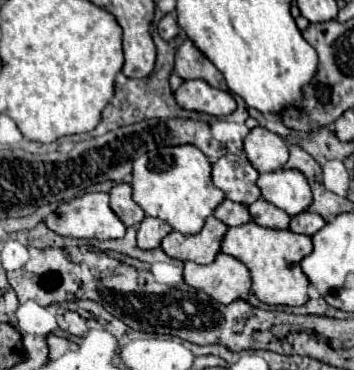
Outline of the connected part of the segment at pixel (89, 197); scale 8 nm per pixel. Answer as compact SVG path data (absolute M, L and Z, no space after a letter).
M90 192L84 196L78 196L70 202L60 204L52 214L46 216L44 224L60 234L60 236L68 236L68 238L96 238L96 240L110 240L110 238L122 238L126 234L126 226L122 224L122 220L118 220L118 216L114 216L110 202L108 202L108 194L104 192Z

